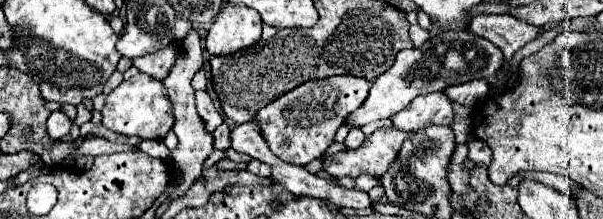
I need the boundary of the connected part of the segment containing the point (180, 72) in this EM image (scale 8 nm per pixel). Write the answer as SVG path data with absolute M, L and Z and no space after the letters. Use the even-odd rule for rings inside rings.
M192 28L180 42L176 42L176 48L178 50L178 56L176 56L176 62L174 66L170 68L168 76L162 80L166 92L168 92L168 98L172 102L172 114L174 114L174 132L178 136L178 146L176 150L172 150L172 162L178 166L178 170L184 174L181 184L171 193L169 198L176 200L186 194L190 186L200 178L202 174L202 168L204 168L204 162L206 158L210 156L212 152L212 134L204 130L204 124L200 122L200 116L196 114L196 106L194 106L194 90L190 86L194 74L202 68L202 48L200 48L200 36L198 32Z

